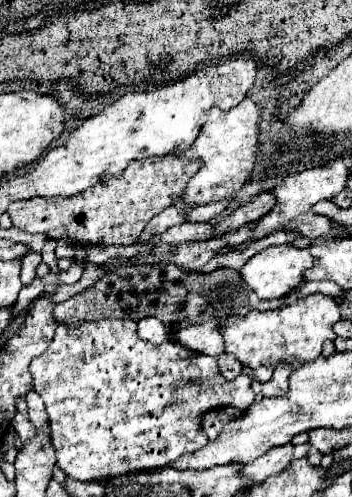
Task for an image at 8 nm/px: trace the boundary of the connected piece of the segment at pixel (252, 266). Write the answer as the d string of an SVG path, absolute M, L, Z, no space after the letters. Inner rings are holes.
M283 244L283 246L271 246L265 248L263 252L259 252L257 256L253 256L243 268L241 268L241 276L245 280L245 284L259 296L259 298L283 298L285 294L289 294L291 290L299 288L299 284L303 282L303 272L307 268L315 266L315 258L311 256L309 250L299 250L291 244Z

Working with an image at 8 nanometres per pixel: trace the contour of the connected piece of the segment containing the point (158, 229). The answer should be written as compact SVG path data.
M170 206L152 218L139 237L139 242L145 242L153 235L159 235L170 227L181 225L186 222L186 216L182 209Z

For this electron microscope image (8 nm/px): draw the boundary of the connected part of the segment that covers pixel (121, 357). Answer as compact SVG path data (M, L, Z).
M129 318L103 320L103 322L83 322L77 328L57 326L57 332L55 332L51 346L47 348L47 352L43 352L39 358L35 358L31 362L29 372L33 376L33 390L43 398L43 402L47 406L47 414L49 414L49 422L51 422L51 440L53 440L53 446L57 450L57 466L69 478L75 478L75 480L93 480L93 478L99 480L99 478L109 478L109 476L121 476L127 470L165 468L165 466L169 466L169 462L175 462L181 454L195 452L195 450L199 450L207 444L207 436L201 428L201 418L203 418L205 412L209 412L213 408L245 410L255 402L255 392L251 390L251 378L249 376L241 374L235 380L225 380L221 374L218 374L217 357L187 352L185 346L171 342L171 340L165 340L159 346L145 342L137 336L137 322L133 322Z

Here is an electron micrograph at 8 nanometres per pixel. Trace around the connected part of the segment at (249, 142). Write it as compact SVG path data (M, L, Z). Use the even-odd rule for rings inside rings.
M245 98L237 108L219 110L211 108L209 120L199 134L199 140L185 150L175 152L179 158L201 158L203 168L189 180L187 192L183 202L187 204L211 204L225 196L237 194L247 182L257 162L257 146L259 146L259 122L261 122L261 108L251 100Z

